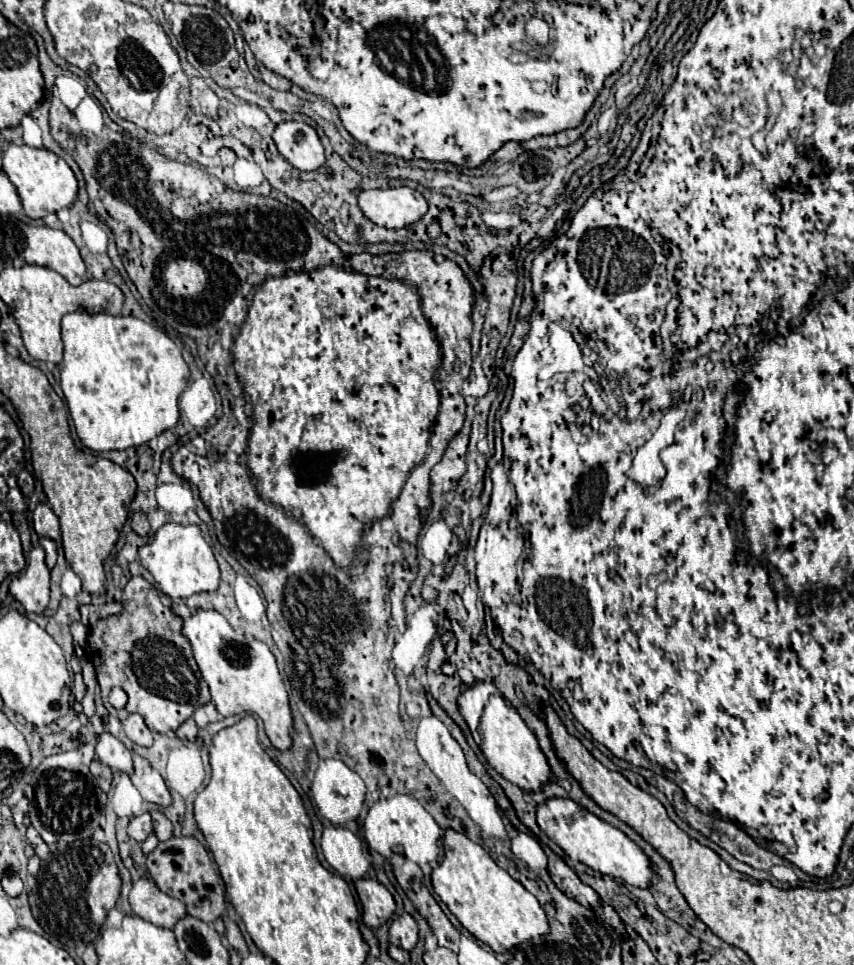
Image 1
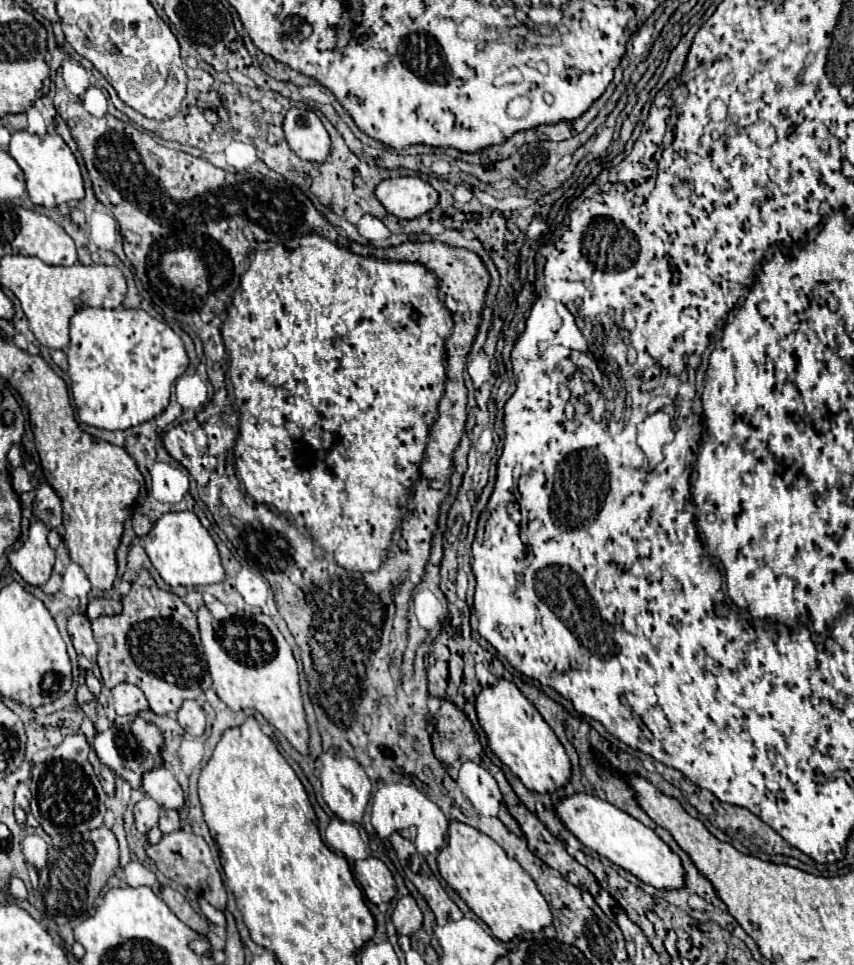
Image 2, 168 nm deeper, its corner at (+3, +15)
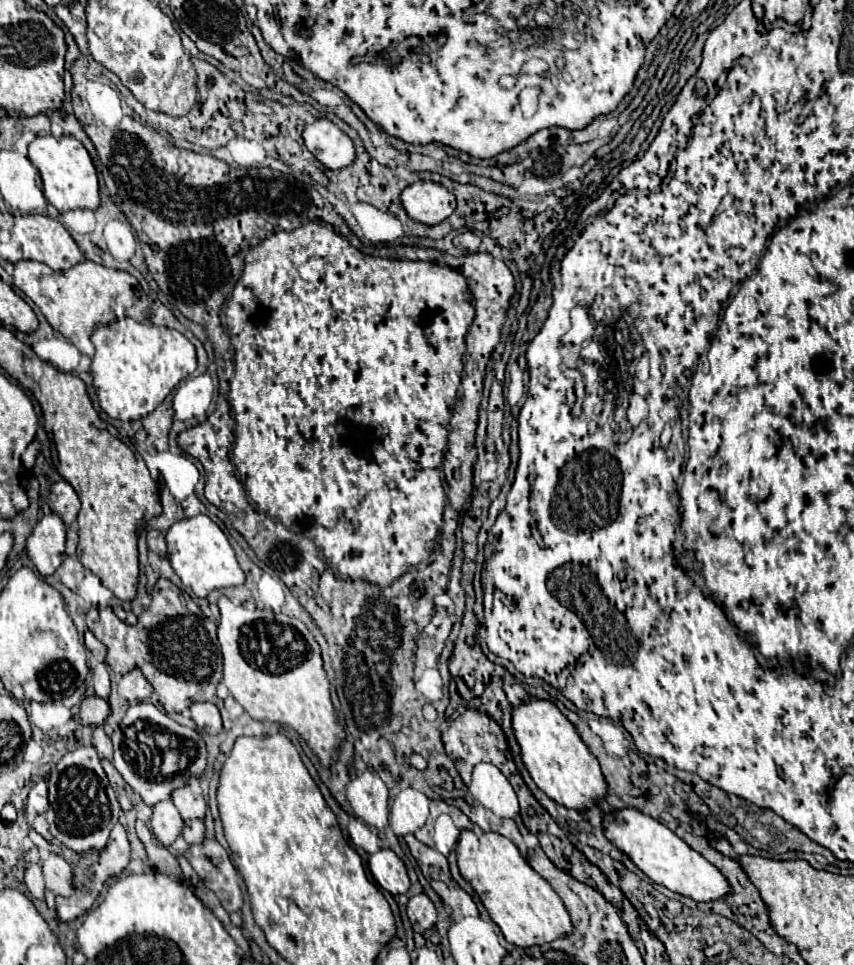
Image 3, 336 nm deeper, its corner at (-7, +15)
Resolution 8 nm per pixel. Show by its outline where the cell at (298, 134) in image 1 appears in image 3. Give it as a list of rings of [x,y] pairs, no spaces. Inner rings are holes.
[[[315,119],[303,131],[307,149],[327,167],[343,169],[355,161],[355,145],[349,135],[345,135],[333,121]]]

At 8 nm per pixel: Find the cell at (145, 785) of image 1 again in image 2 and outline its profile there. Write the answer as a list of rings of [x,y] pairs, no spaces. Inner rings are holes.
[[[159,763],[157,769],[143,773],[143,791],[155,799],[165,809],[181,809],[183,807],[183,791],[175,781],[173,773]]]

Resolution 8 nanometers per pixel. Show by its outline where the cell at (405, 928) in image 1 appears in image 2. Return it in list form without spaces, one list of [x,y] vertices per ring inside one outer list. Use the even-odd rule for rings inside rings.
[[[411,895],[401,897],[397,901],[397,907],[395,907],[391,919],[393,919],[393,925],[399,935],[413,935],[415,931],[421,929],[421,923],[423,923],[423,915]]]

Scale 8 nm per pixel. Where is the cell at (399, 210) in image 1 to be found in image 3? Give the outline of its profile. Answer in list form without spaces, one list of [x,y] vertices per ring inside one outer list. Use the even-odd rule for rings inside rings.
[[[417,181],[401,193],[407,215],[423,225],[437,225],[445,221],[457,207],[455,195],[441,183]]]

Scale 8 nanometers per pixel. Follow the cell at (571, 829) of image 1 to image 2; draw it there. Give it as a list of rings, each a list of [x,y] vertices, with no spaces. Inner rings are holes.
[[[573,793],[555,805],[555,815],[585,847],[633,873],[643,883],[657,889],[679,889],[683,885],[683,867],[679,857],[651,829],[615,805],[587,793]]]

